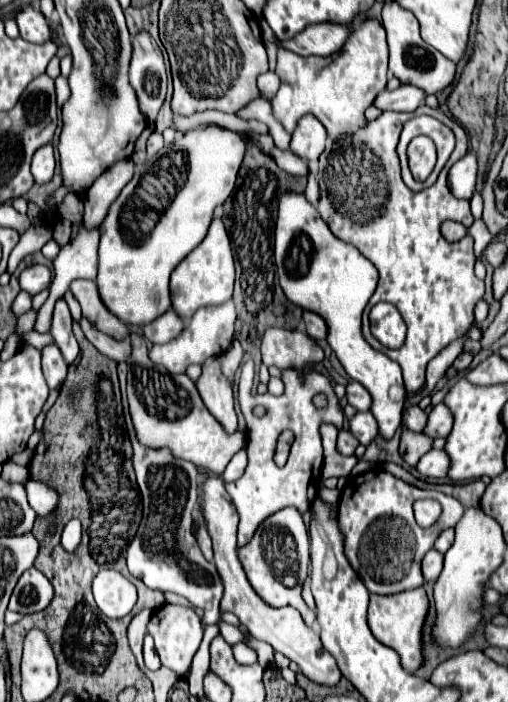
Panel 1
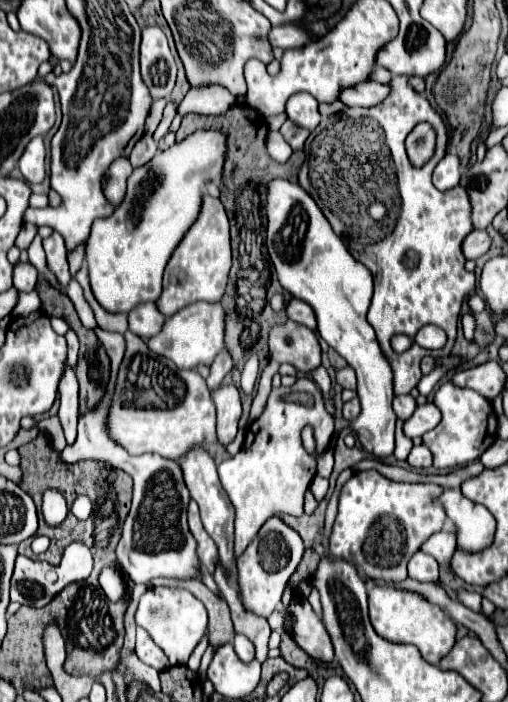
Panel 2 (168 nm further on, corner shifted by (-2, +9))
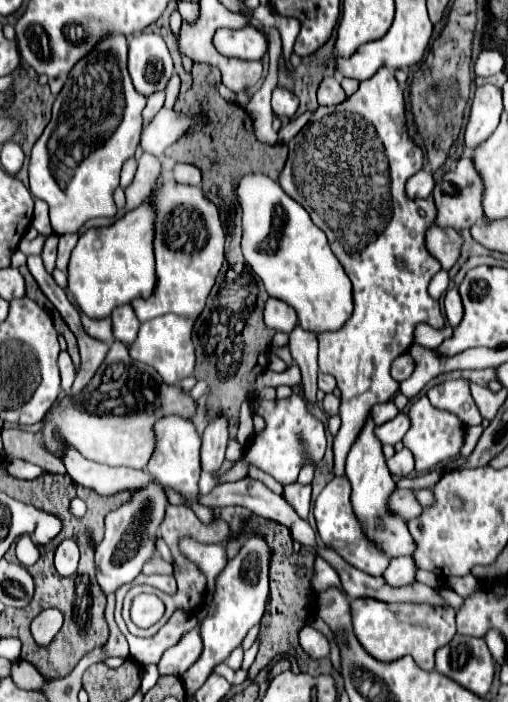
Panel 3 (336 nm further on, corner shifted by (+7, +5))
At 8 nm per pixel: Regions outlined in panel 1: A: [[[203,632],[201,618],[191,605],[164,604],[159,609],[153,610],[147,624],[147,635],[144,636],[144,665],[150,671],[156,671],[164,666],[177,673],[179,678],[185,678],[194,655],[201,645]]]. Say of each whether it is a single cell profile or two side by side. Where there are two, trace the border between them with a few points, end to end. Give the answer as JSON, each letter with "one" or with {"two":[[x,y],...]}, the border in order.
{"A":{"two":[[147,634],[153,640],[161,665]]}}

